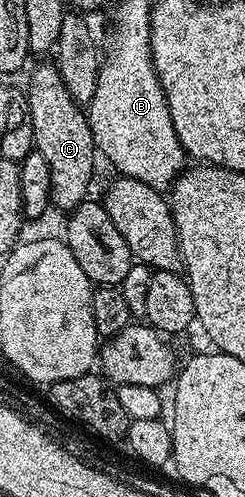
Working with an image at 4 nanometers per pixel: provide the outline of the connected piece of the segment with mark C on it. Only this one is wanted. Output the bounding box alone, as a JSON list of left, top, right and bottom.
[27,80,97,211]

